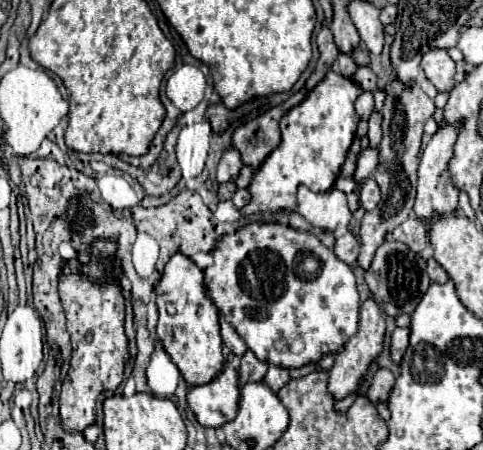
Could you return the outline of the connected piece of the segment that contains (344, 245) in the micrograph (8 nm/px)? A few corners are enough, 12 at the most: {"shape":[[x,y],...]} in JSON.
{"shape":[[350,231],[336,239],[334,253],[354,265],[360,251]]}

